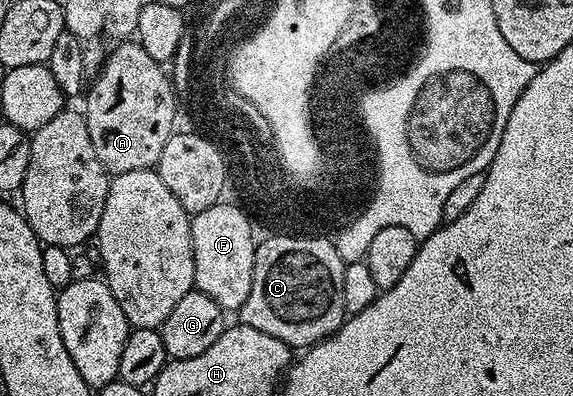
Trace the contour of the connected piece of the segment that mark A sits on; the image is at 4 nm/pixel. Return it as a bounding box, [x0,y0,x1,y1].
[83,41,179,176]

